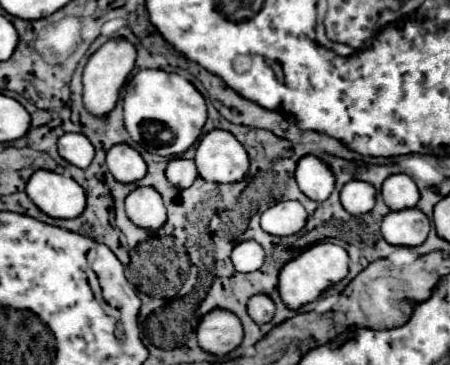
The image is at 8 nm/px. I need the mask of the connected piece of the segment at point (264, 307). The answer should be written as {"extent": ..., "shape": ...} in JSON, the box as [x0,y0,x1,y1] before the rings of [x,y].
{"extent":[247,295,275,323],"shape":[[[253,295],[253,299],[247,303],[247,311],[255,323],[267,323],[273,319],[275,305],[269,295]]]}

